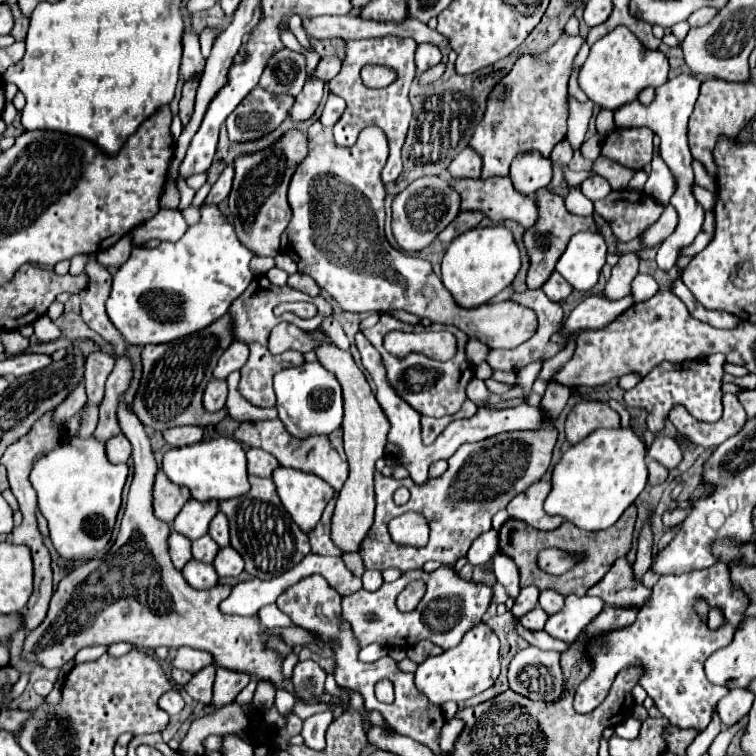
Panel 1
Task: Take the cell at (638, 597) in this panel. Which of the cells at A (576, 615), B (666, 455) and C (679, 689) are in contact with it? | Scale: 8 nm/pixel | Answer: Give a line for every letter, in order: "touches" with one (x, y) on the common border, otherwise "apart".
A: touches (598, 597)
B: apart
C: touches (647, 599)

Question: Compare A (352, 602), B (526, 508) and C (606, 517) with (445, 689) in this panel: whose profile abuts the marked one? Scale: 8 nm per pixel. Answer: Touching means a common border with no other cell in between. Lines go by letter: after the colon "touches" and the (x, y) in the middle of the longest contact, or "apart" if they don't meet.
A: touches (463, 636)
B: apart
C: apart

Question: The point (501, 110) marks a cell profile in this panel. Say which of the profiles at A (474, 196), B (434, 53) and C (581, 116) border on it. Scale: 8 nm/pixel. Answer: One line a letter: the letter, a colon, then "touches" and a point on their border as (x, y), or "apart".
A: touches (493, 176)
B: apart
C: touches (568, 116)

